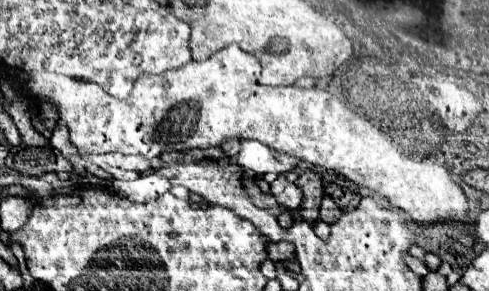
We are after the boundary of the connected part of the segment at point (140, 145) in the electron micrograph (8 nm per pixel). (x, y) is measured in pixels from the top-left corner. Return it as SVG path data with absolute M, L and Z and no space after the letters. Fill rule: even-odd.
M228 46L204 62L188 62L182 70L168 70L158 76L142 76L134 82L134 88L126 100L118 100L106 94L98 84L74 80L54 72L30 72L28 92L40 100L50 100L58 106L60 124L68 126L70 140L80 152L120 152L120 154L142 154L152 160L164 150L192 150L192 148L212 148L222 146L232 138L252 138L278 150L282 154L306 160L316 168L336 170L346 180L368 188L372 194L386 198L392 208L410 214L416 224L436 224L436 222L466 222L468 200L462 188L452 180L452 174L428 160L418 160L400 152L398 144L386 138L386 134L376 128L370 120L356 114L350 106L338 100L334 94L320 88L300 88L300 86L262 86L258 82L260 62L238 50L238 46Z

